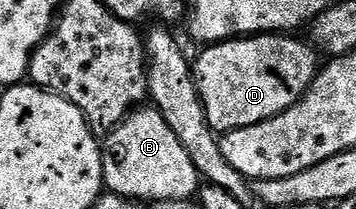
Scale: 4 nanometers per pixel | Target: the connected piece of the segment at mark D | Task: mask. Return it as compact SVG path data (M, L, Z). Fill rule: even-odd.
M253 35L237 37L219 43L209 44L194 61L196 90L200 96L202 107L206 111L206 119L217 134L223 135L250 127L254 123L262 123L282 111L286 111L294 103L298 103L306 90L312 85L318 72L318 54L307 40L299 41L296 35Z

